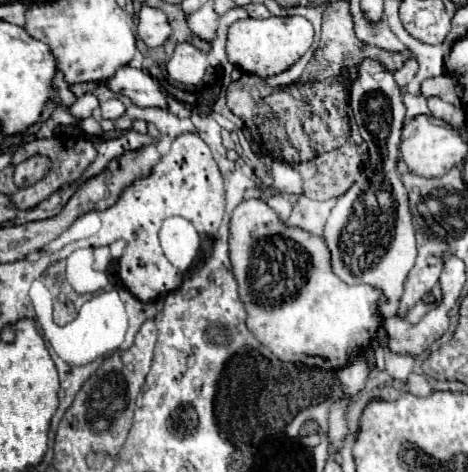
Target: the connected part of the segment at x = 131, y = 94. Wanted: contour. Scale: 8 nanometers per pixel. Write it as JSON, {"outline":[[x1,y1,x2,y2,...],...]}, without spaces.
{"outline":[[122,66,112,78,104,80,104,84,112,92,128,96,140,108,168,108,166,94,160,90,160,84,144,70]]}

